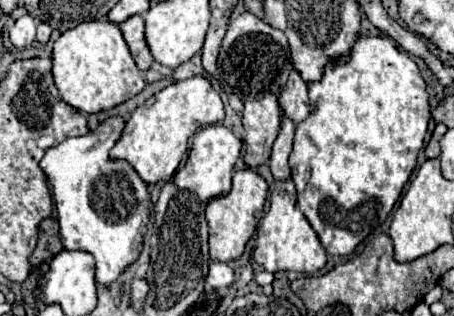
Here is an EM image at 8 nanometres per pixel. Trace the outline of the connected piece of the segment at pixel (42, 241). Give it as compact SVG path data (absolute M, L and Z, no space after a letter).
M47 217L39 225L39 241L31 255L31 263L41 265L43 261L55 257L59 251L63 251L63 245L59 239L59 223L53 217Z

